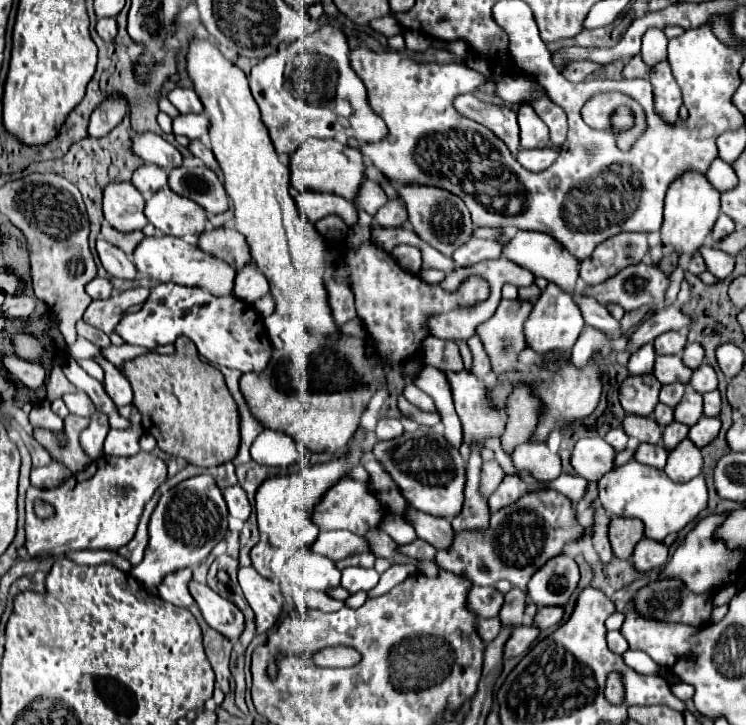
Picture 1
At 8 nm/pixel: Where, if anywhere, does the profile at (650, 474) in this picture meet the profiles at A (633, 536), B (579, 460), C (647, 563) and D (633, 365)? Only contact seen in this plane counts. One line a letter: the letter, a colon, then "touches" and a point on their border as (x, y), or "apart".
A: touches (634, 518)
B: touches (605, 475)
C: touches (653, 539)
D: apart

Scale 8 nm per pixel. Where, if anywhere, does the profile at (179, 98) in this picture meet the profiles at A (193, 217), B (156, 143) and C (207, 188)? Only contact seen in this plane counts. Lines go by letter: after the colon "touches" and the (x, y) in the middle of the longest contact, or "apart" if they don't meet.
A: apart
B: apart
C: apart

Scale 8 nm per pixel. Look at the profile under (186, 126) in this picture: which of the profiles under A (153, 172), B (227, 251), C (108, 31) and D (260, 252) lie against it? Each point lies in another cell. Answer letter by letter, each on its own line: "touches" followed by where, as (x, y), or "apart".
A: apart
B: apart
C: apart
D: touches (210, 125)

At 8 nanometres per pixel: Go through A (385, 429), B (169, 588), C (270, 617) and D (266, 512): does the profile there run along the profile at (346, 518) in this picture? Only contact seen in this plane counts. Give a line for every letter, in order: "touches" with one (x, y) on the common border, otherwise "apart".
A: apart
B: apart
C: apart
D: touches (319, 502)

